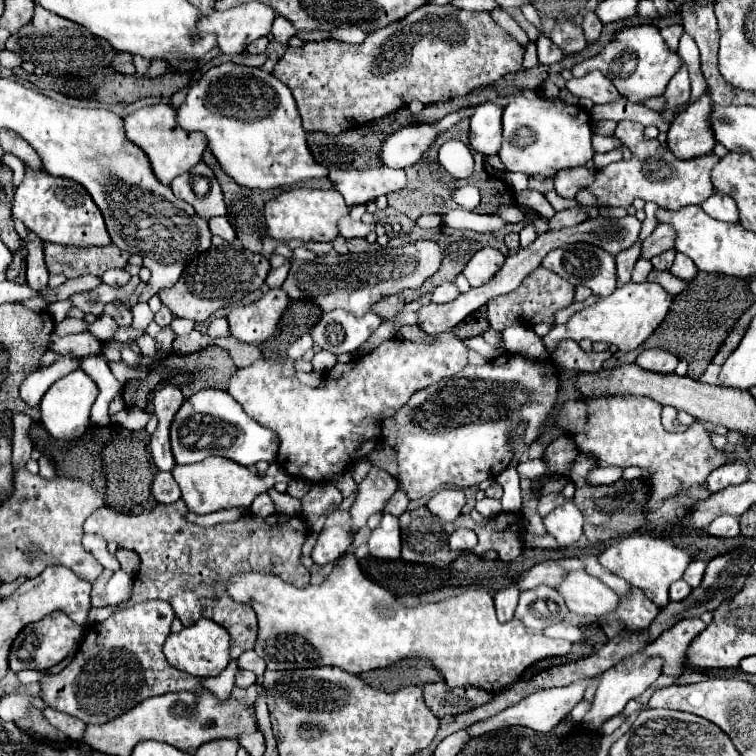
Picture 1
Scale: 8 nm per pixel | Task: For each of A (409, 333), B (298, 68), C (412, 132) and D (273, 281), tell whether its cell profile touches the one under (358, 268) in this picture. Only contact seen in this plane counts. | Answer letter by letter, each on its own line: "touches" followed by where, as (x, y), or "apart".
A: apart
B: apart
C: apart
D: touches (287, 273)

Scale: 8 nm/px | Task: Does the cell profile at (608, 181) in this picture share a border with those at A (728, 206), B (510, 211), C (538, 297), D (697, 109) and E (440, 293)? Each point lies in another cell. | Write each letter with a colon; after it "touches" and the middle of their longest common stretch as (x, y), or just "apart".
A: touches (707, 197)
B: apart
C: apart
D: touches (688, 158)
E: apart

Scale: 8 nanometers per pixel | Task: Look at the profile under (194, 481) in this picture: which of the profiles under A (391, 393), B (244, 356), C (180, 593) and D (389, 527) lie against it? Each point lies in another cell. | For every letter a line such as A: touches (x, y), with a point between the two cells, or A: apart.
A: touches (283, 469)
B: apart
C: touches (183, 505)
D: apart

